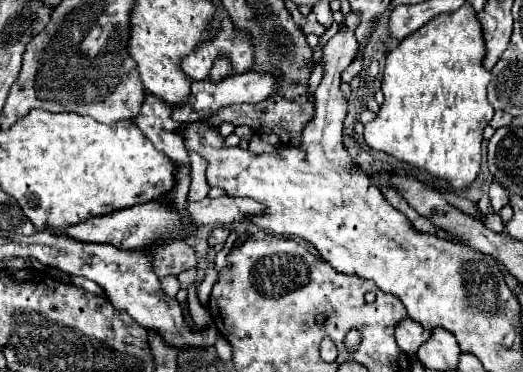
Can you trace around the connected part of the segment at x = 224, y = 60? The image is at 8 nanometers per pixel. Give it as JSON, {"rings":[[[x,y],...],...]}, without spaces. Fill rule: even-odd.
{"rings":[[[222,56],[222,58],[216,58],[214,66],[212,66],[212,72],[210,72],[210,82],[220,82],[222,78],[228,78],[232,74],[232,62],[228,56]]]}

